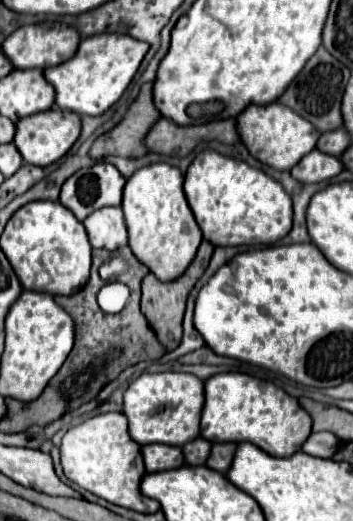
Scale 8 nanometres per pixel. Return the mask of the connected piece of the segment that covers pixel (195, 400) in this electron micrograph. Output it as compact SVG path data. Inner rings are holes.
M142 373L124 393L122 413L128 419L128 433L140 445L178 445L200 435L200 411L204 405L204 383L190 373Z

